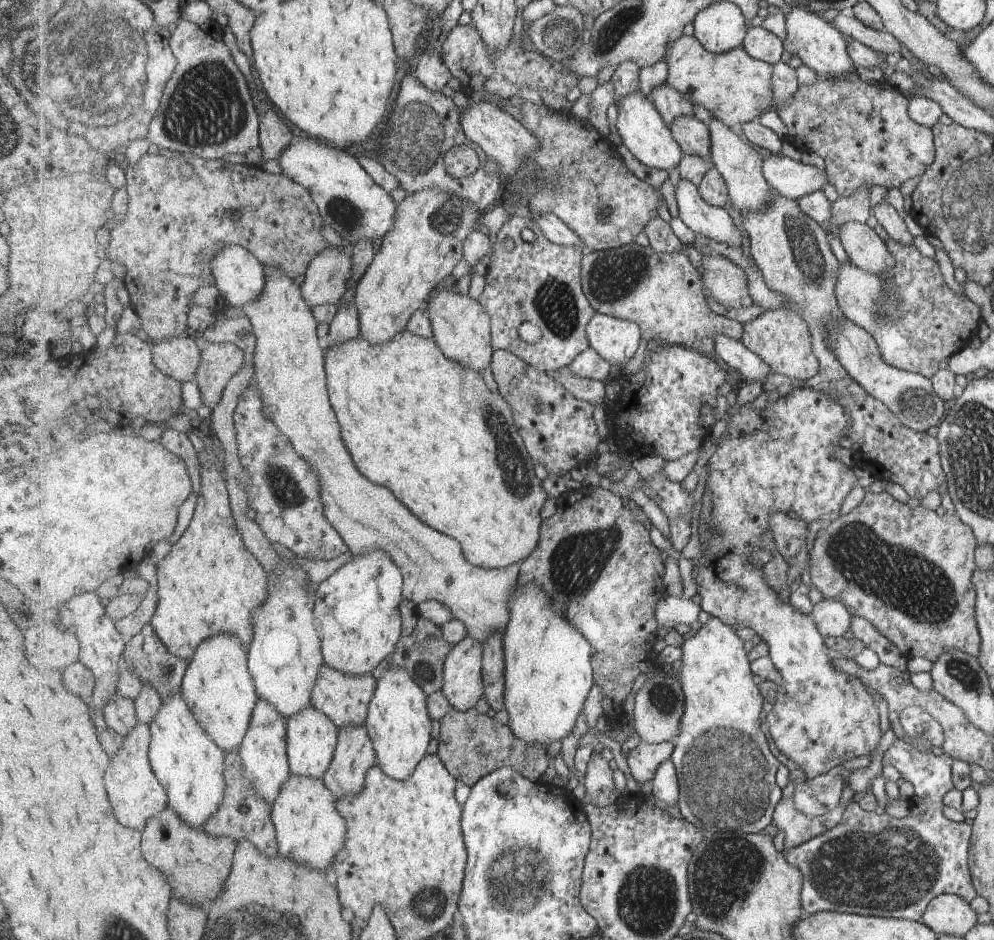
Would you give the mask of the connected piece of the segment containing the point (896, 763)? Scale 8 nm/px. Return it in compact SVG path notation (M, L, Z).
M906 738L895 739L882 756L882 764L889 764L903 780L913 786L913 795L907 799L908 815L902 819L885 813L863 810L857 802L848 803L844 819L829 832L796 847L785 847L783 853L789 864L804 874L802 905L805 914L839 911L860 915L893 917L921 922L925 910L937 895L957 895L966 901L977 897L968 869L972 824L958 823L943 816L943 795L952 792L951 767L953 759L945 753L939 756L930 751L917 750Z

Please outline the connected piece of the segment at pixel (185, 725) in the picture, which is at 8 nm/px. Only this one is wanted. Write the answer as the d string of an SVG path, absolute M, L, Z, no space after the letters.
M182 691L173 693L162 703L150 728L150 761L159 780L168 789L169 806L190 825L203 828L224 799L224 750L205 732Z

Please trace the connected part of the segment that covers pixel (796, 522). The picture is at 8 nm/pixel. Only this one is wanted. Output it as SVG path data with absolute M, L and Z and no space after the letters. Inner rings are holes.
M785 513L771 516L776 551L785 558L797 556L812 541L819 524L801 518L789 519Z

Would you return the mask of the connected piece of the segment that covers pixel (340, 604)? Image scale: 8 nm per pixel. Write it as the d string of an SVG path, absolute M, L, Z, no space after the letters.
M377 549L361 556L353 556L342 567L317 586L314 615L322 632L324 661L327 666L348 675L364 675L375 670L389 654L394 654L403 634L401 602L404 599L404 573L392 556Z

